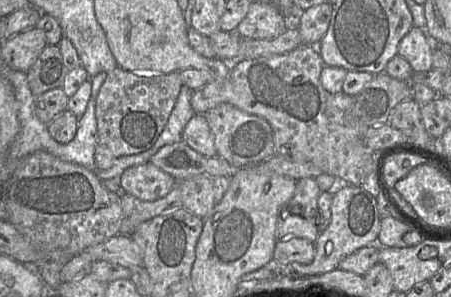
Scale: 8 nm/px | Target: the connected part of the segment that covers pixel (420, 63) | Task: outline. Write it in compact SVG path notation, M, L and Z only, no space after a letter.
M415 26L401 39L398 54L410 64L413 72L428 71L432 66L433 42L425 29Z

